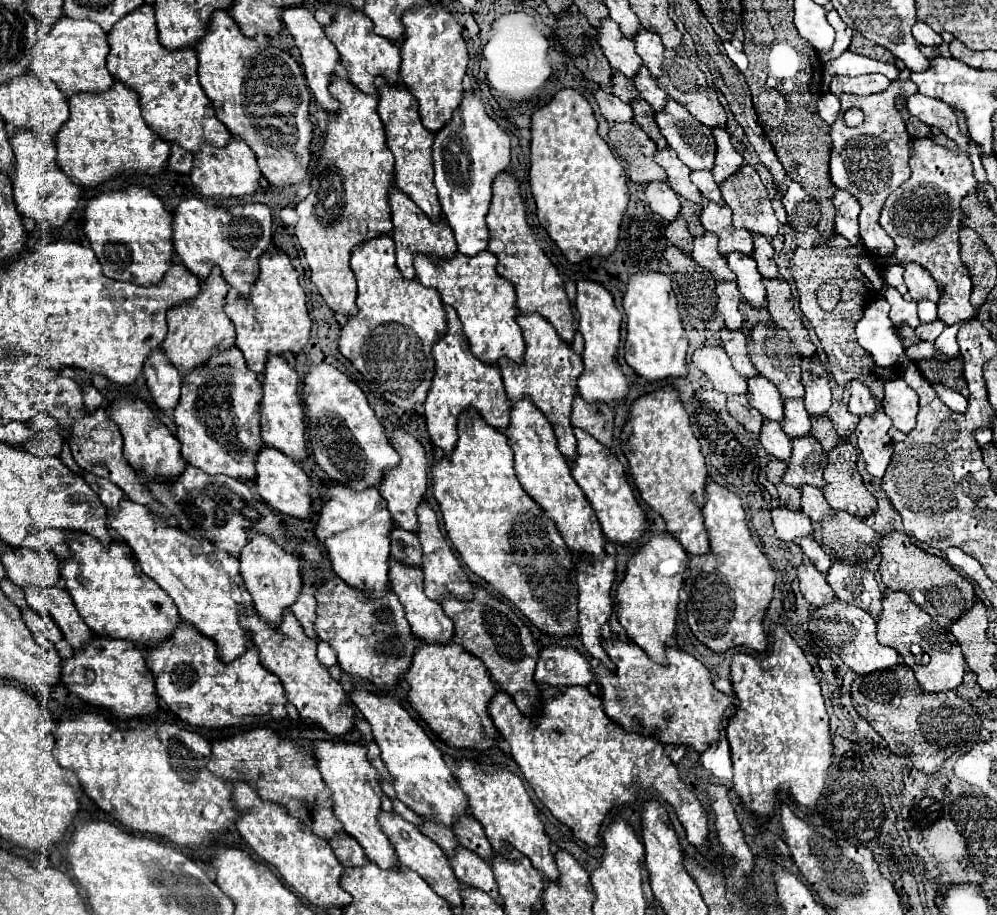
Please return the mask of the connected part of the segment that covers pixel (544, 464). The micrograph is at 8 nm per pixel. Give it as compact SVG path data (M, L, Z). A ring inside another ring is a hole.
M529 398L511 404L511 426L507 430L509 446L515 454L515 470L523 490L537 502L541 512L549 516L559 534L563 536L567 548L577 554L589 554L591 558L605 558L605 538L601 534L597 518L593 518L593 508L585 502L581 488L573 482L569 462L557 448L557 440L553 434L551 422L535 410Z

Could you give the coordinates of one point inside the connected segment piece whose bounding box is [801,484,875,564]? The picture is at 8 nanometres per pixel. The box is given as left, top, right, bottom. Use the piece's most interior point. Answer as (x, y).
(841, 535)

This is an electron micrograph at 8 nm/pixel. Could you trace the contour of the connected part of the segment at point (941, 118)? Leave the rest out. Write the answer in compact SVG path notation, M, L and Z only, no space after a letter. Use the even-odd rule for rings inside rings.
M917 92L917 94L913 94L913 96L907 98L907 110L913 116L917 116L923 124L935 126L947 138L953 138L959 148L963 148L963 150L969 148L969 142L965 140L965 134L959 130L957 118L955 118L951 106L945 104L943 100L929 98L929 96L923 96L923 94Z

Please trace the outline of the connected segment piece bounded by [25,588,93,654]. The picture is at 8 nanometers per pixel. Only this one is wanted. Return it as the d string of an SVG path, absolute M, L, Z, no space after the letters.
M47 588L47 590L25 590L27 604L41 612L51 614L57 626L61 628L65 640L71 644L73 652L81 652L83 646L93 638L93 632L87 628L87 624L77 614L77 608L71 600L71 596L63 588Z

